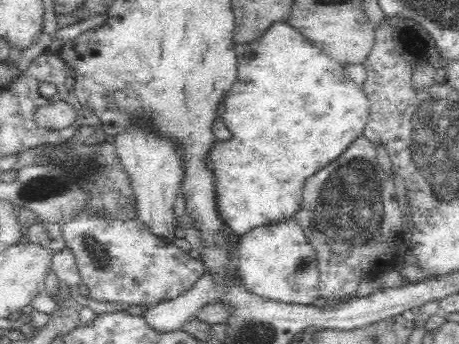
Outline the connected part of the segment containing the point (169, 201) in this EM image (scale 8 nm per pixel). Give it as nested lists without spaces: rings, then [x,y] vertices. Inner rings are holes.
[[[144,132],[117,135],[115,140],[120,164],[127,173],[135,198],[135,222],[143,224],[151,235],[167,246],[181,244],[175,235],[176,216],[173,215],[173,203],[179,194],[180,166],[171,143],[144,135]]]

